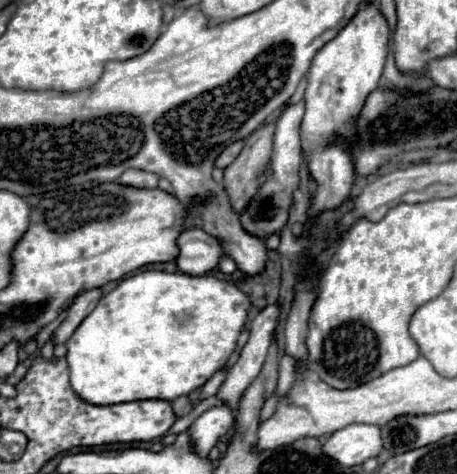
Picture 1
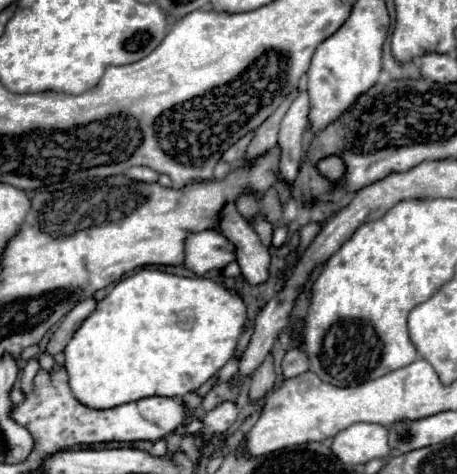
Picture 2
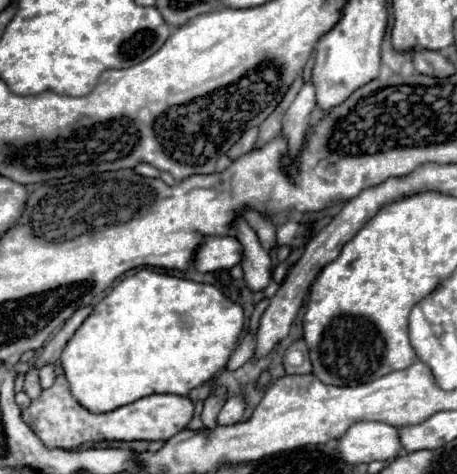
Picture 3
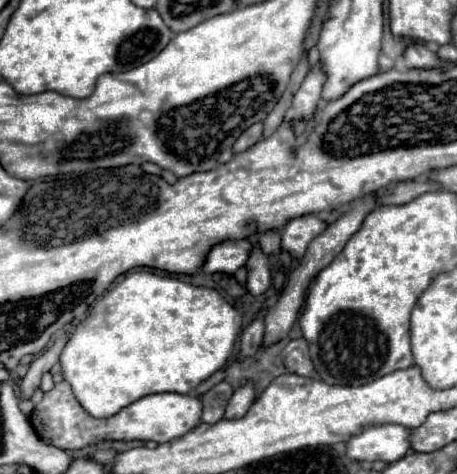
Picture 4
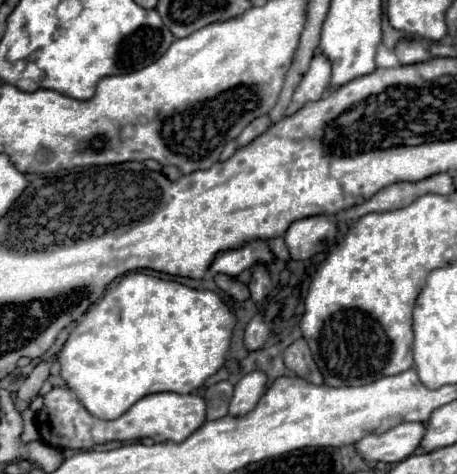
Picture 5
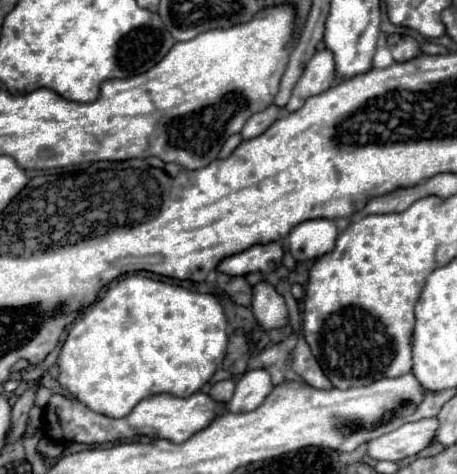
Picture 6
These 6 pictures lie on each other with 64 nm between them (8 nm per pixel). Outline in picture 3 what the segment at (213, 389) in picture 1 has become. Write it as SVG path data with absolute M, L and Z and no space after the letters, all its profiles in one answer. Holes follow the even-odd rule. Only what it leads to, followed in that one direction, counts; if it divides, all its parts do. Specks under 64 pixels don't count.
M246 334L246 336L240 340L238 348L234 350L234 354L230 356L230 360L228 360L228 364L226 364L226 370L228 370L228 372L234 372L234 370L238 370L244 362L248 362L248 360L252 358L252 354L254 354L254 346L256 346L254 334Z

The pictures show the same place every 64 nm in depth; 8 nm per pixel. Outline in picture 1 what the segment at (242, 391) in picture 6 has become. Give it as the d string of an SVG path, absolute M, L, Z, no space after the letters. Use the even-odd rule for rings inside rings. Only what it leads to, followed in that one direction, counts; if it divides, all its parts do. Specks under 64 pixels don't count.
M216 406L198 416L188 428L190 440L200 456L208 456L208 452L216 446L216 442L232 428L234 412L228 406Z

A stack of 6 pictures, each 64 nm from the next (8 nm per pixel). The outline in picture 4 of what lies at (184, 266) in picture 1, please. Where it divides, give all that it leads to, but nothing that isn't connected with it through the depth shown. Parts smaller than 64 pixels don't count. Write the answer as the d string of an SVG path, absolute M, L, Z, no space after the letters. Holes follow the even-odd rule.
M224 240L210 248L202 264L202 270L208 274L214 274L214 272L234 274L238 268L246 264L250 248L252 246L246 240Z

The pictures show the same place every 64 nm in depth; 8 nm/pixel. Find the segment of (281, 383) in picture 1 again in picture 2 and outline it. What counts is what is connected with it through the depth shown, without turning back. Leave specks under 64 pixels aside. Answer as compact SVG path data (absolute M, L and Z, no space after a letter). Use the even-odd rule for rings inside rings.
M290 348L282 360L282 376L296 378L308 370L308 358L302 352L302 348Z

